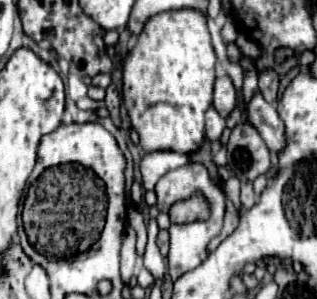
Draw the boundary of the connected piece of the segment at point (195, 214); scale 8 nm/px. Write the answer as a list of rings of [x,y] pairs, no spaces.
[[[194,192],[190,198],[180,200],[168,210],[172,224],[190,224],[210,218],[210,202],[202,192]]]

